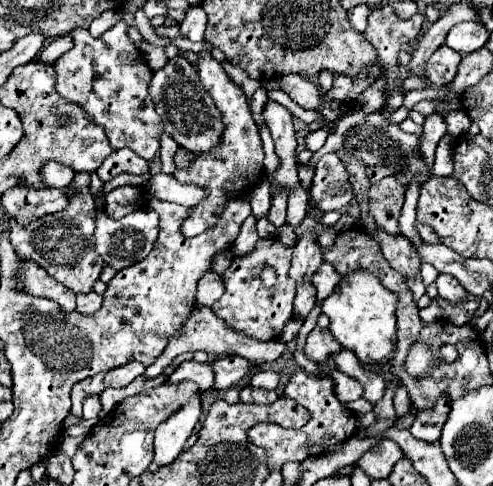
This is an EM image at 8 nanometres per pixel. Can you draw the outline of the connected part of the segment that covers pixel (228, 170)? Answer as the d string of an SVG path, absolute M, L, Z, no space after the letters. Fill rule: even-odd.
M208 50L200 52L198 56L200 56L198 58L200 80L202 80L204 88L208 90L208 94L212 96L212 100L216 102L218 110L222 112L222 120L224 120L226 128L222 134L222 142L216 148L212 148L210 152L198 154L188 170L174 172L176 180L196 182L208 190L208 198L202 200L198 206L194 206L192 216L184 220L184 224L182 224L184 236L198 236L204 230L208 230L218 220L216 208L226 200L248 198L248 194L252 192L256 182L260 182L262 172L264 172L264 164L262 164L264 150L260 144L260 130L258 130L256 122L252 120L244 92L236 84L232 84L232 80L228 80L228 74L224 72L224 68L220 68L220 62L216 62Z

